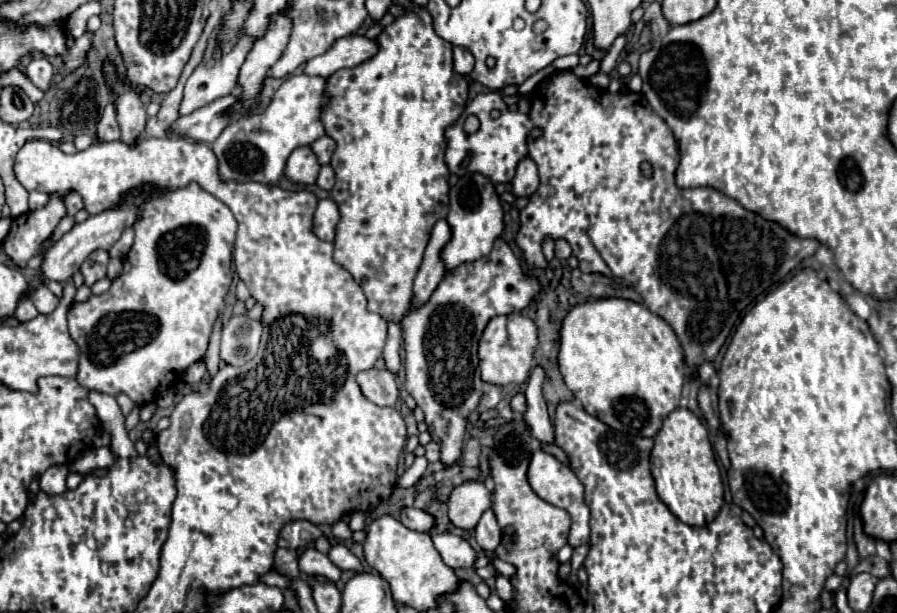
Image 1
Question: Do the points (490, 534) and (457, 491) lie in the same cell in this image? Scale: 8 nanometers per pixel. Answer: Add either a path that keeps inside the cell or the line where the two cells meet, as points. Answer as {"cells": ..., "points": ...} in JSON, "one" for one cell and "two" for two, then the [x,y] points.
{"cells":"two","points":[[475,528],[476,524],[478,524],[480,518],[483,516],[483,513],[486,510],[488,510],[488,508],[492,507]]}

